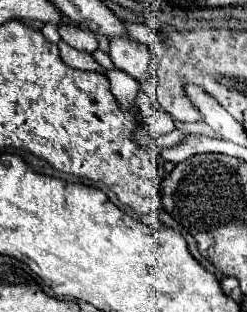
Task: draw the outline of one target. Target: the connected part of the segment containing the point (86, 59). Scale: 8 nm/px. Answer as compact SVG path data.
M65 41L59 43L59 51L61 51L61 59L75 69L93 71L104 74L106 70L94 60L93 55L87 52L77 51L73 47L69 47Z

